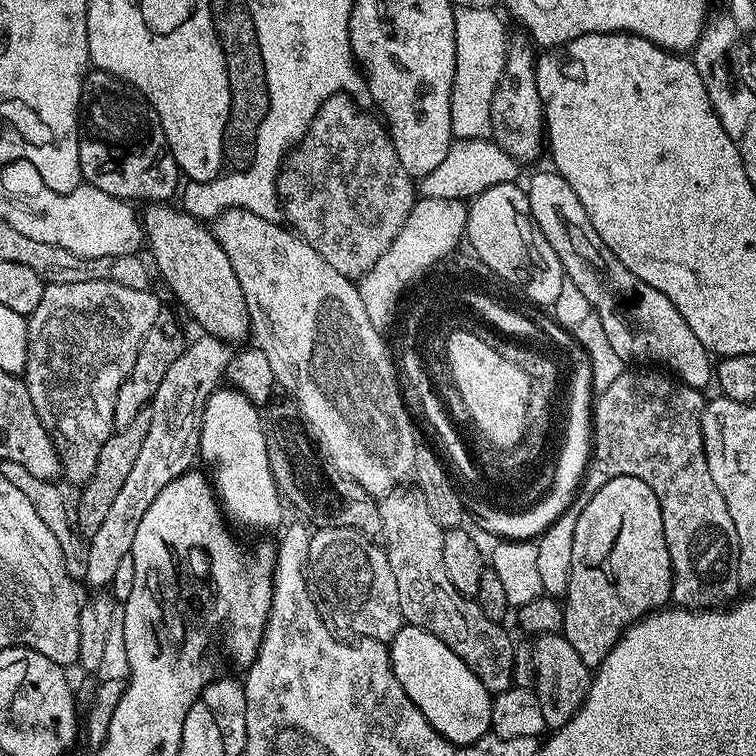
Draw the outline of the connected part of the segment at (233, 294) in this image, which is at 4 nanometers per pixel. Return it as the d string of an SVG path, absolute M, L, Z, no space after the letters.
M152 202L142 212L146 248L152 251L151 263L154 268L156 263L161 278L168 283L177 302L204 327L201 329L207 335L239 345L239 340L249 339L252 323L238 274L234 274L234 266L230 266L230 258L226 258L226 250L222 250L201 221L179 207L168 207L172 206Z

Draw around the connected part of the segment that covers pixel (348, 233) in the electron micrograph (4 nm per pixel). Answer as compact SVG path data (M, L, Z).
M347 94L332 96L322 102L304 137L285 156L276 179L276 196L280 199L280 210L287 227L311 248L318 250L318 254L338 270L338 274L353 282L365 276L374 262L390 250L390 242L394 242L402 226L406 226L406 218L418 199L417 181L406 174L402 162L398 162L387 127L375 115L372 117L363 112L356 103Z

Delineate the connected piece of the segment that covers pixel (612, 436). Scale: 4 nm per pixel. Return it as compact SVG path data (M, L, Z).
M626 370L595 397L592 410L592 455L580 490L576 493L576 500L535 541L542 586L549 597L563 598L568 595L570 558L574 555L574 526L578 526L578 514L582 514L590 498L594 498L594 494L602 490L610 478L633 476L649 484L664 508L664 533L672 563L671 603L693 610L719 610L731 605L741 595L742 585L738 574L738 538L734 518L730 518L726 498L722 498L722 490L718 490L714 478L710 476L710 466L704 453L700 419L704 413L706 396L701 389L681 384L671 375L656 370L644 371L648 372Z

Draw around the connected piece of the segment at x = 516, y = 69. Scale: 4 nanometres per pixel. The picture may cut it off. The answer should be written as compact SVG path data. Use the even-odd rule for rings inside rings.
M524 34L512 36L508 45L508 57L504 73L492 99L491 139L506 155L517 162L536 160L546 148L546 129L544 127L544 103L536 85L536 57L533 45Z

